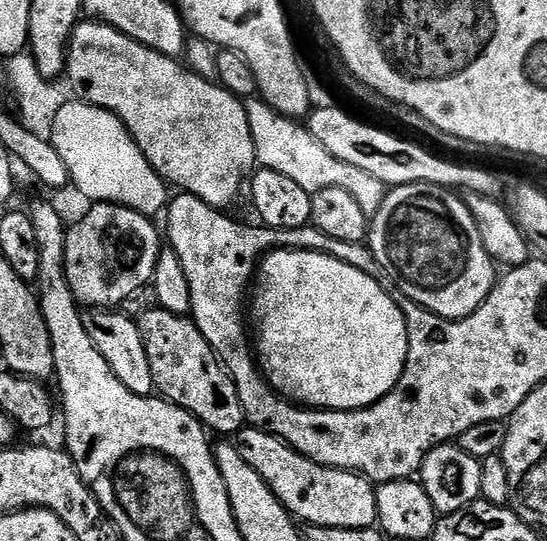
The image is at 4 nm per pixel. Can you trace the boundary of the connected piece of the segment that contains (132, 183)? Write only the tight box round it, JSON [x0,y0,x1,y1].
[52,101,170,217]

